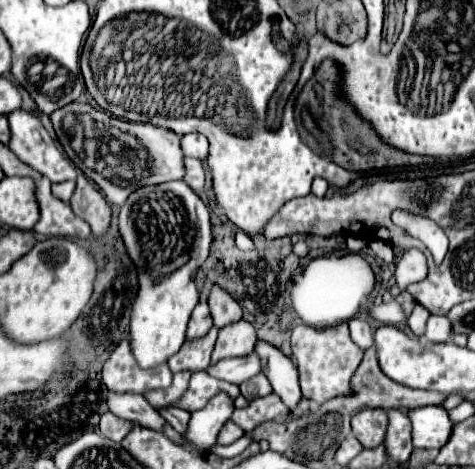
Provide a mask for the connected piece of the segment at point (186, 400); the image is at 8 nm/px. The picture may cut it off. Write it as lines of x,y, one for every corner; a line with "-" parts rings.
194,371
190,377
190,383
188,383
188,389
176,403
172,403
172,407
180,407
180,409
186,409
192,413
192,411
202,409
220,391
226,391
232,399
236,399
240,395
240,389
236,385
216,381
214,377
208,377
206,371

